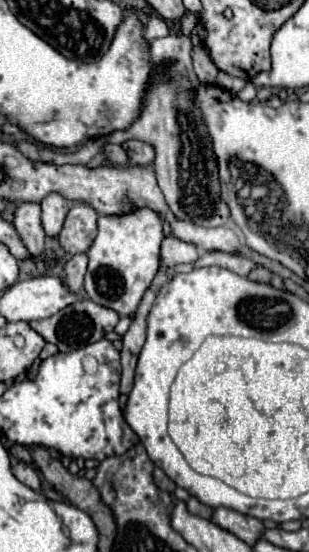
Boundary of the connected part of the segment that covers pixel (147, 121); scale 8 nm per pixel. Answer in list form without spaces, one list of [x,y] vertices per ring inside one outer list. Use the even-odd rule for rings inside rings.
[[[181,33],[169,34],[150,42],[150,52],[154,62],[170,60],[170,68],[152,78],[152,88],[144,98],[142,116],[126,132],[114,132],[106,140],[112,144],[124,144],[126,140],[140,140],[154,148],[156,160],[154,170],[158,186],[170,210],[198,226],[224,226],[230,218],[228,206],[220,200],[218,164],[212,150],[212,140],[208,136],[206,124],[202,122],[202,112],[194,104],[194,88],[198,86],[198,76],[192,68],[192,40]]]

